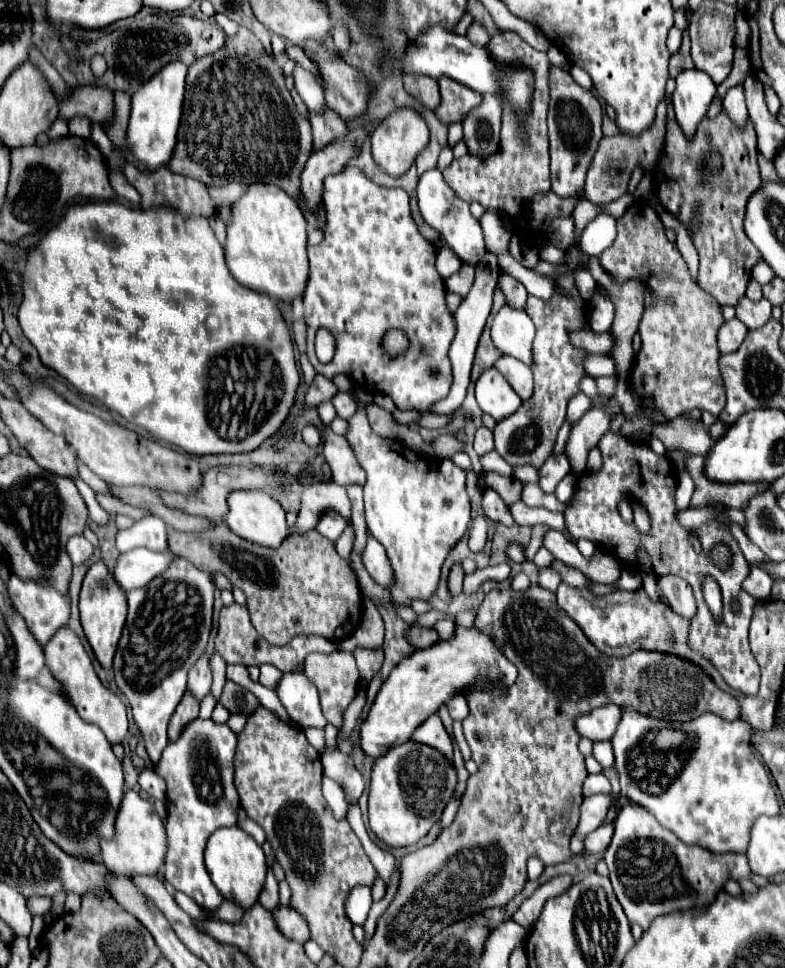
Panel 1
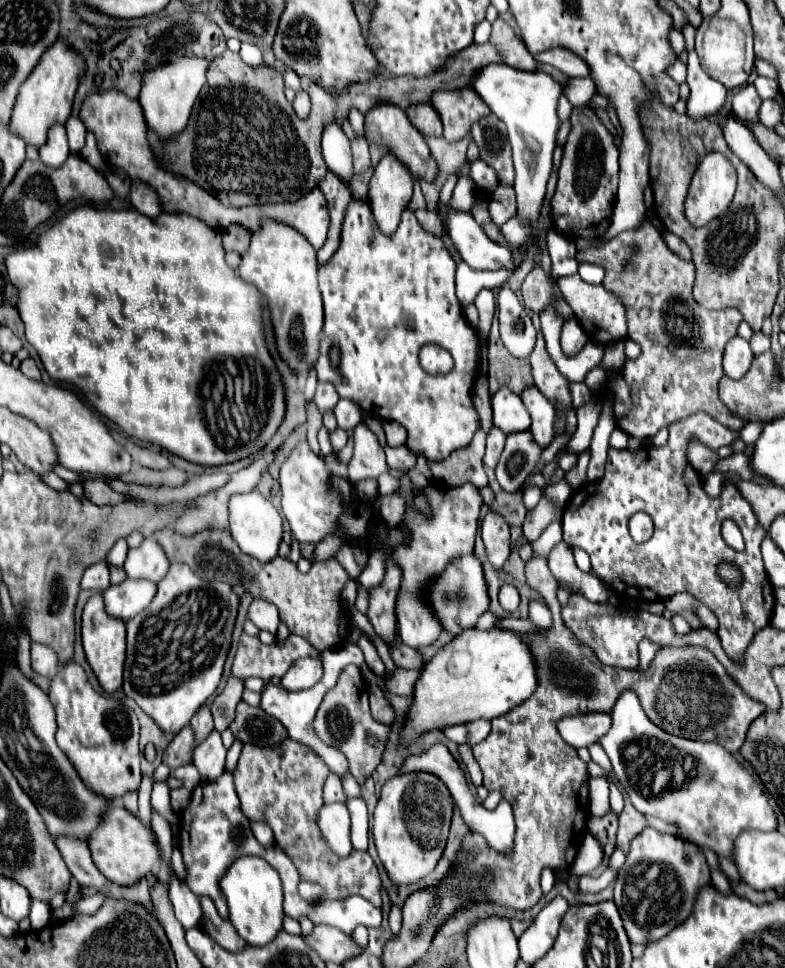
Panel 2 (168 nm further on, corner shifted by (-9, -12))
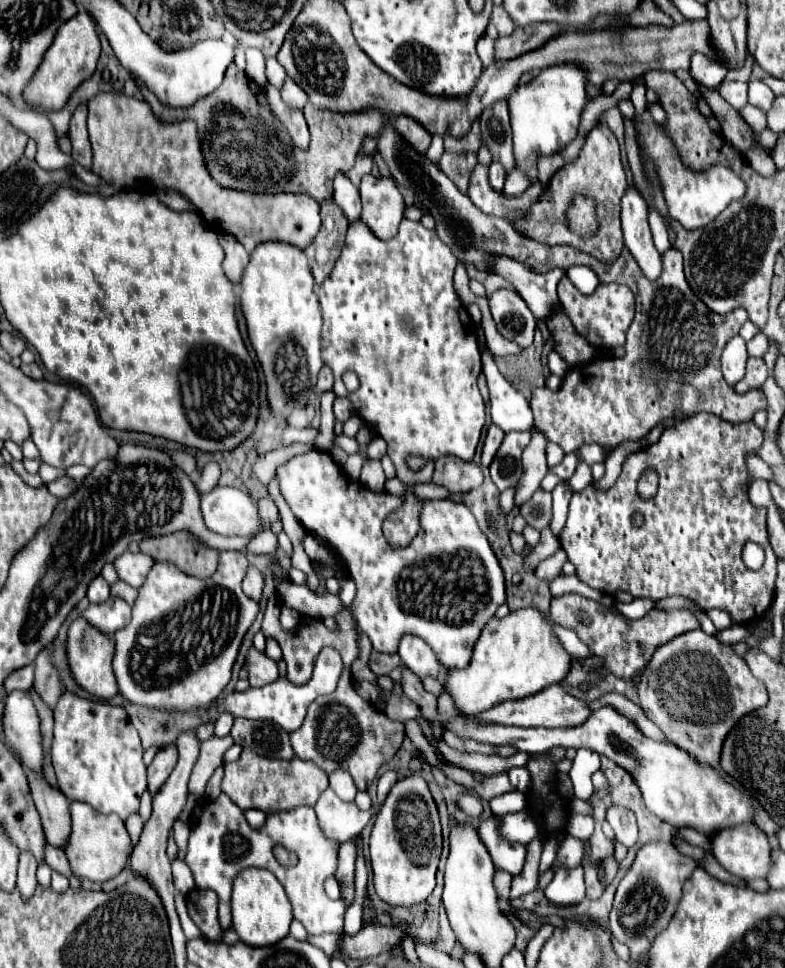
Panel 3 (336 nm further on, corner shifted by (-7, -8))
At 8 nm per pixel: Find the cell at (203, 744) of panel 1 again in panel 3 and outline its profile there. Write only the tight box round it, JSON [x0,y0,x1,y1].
[184,794,348,934]

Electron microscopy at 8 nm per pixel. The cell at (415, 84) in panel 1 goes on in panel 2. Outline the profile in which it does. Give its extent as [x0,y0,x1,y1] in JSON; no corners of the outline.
[406,104,442,136]

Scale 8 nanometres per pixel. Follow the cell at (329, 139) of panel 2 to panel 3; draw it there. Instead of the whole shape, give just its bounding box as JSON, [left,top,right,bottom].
[334,172,362,222]

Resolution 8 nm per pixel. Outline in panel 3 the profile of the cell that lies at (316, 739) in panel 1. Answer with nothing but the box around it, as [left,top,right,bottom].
[314,788,375,844]

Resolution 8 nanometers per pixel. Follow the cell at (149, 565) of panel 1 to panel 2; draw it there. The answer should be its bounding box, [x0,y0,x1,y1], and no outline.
[102,578,156,622]

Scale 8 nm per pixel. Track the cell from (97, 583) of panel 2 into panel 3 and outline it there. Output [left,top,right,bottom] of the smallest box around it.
[86,574,110,602]

